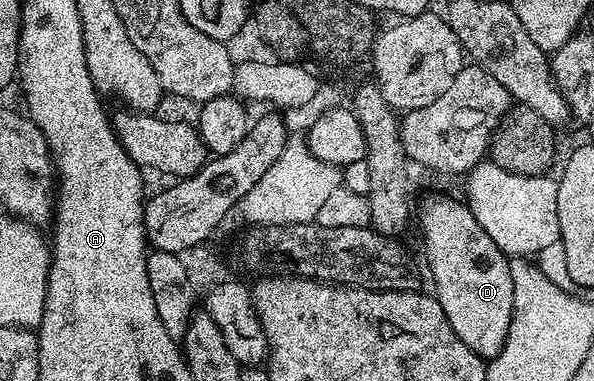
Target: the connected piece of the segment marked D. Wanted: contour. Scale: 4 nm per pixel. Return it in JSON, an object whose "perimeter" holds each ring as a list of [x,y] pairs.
{"perimeter":[[[432,197],[425,201],[422,211],[420,213],[420,231],[422,233],[422,241],[424,243],[424,251],[426,253],[426,261],[430,267],[430,273],[434,281],[434,296],[438,309],[444,313],[443,318],[453,330],[459,339],[464,342],[464,345],[468,346],[468,349],[472,349],[478,356],[491,359],[498,355],[499,348],[505,343],[505,339],[508,335],[508,329],[511,323],[511,315],[513,313],[513,297],[514,291],[512,289],[512,275],[509,258],[500,250],[499,246],[492,241],[492,237],[488,237],[488,233],[480,227],[480,223],[476,221],[476,217],[471,213],[470,207],[461,200],[456,201],[448,197]]]}

